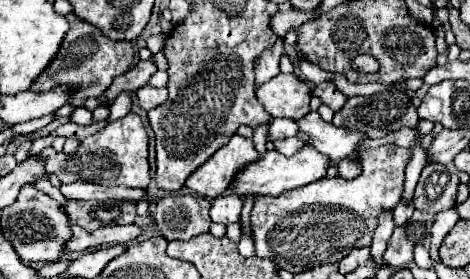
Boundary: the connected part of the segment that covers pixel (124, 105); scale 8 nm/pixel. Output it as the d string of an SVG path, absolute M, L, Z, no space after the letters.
M124 92L124 96L118 96L116 102L110 106L110 114L108 114L108 122L116 122L120 118L124 118L130 108L132 108L132 100L130 100L130 92Z

